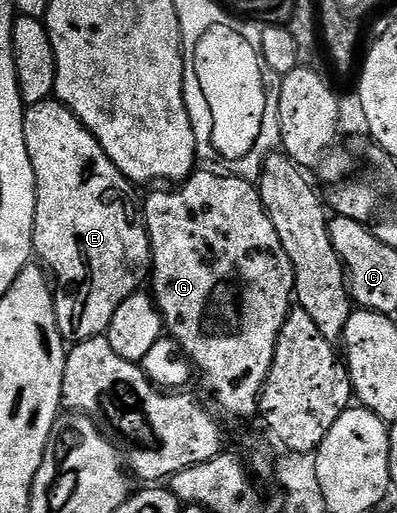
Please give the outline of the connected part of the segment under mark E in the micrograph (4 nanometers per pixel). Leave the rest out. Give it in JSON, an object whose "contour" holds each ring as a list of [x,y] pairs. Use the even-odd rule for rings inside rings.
{"contour":[[[59,100],[39,102],[25,109],[24,139],[36,181],[32,248],[54,279],[58,332],[72,344],[107,335],[110,320],[114,320],[114,312],[118,312],[122,300],[149,281],[152,268],[152,245],[138,209],[138,198],[136,202],[132,195],[133,183],[106,156],[100,141]]]}

